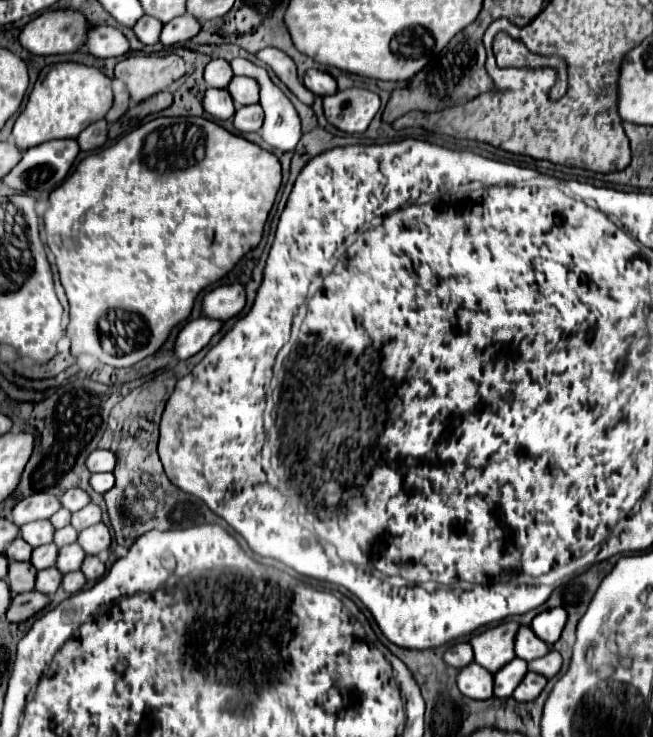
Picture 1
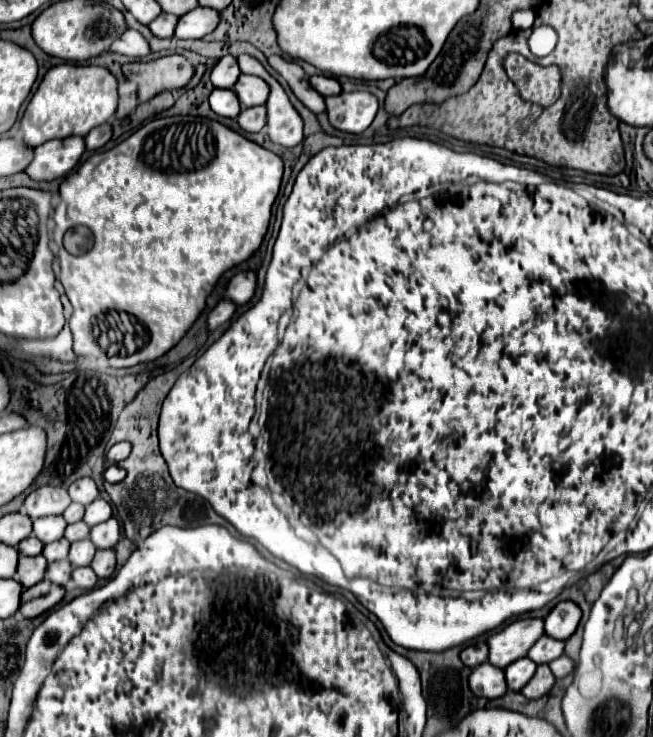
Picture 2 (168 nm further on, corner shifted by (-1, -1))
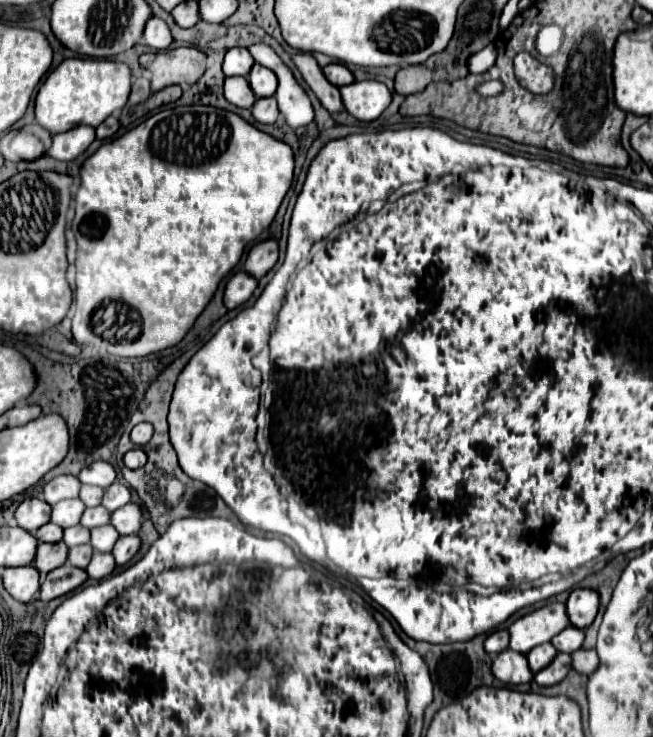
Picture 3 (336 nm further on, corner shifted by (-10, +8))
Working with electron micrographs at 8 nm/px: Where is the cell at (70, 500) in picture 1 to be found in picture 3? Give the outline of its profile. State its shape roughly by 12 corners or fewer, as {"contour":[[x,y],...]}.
{"contour":[[98,461],[82,469],[84,485],[106,489],[116,473],[110,463]]}

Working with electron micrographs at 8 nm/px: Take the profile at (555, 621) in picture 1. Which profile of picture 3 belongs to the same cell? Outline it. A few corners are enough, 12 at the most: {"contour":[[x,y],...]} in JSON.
{"contour":[[574,589],[566,603],[570,625],[588,627],[598,613],[596,591]]}

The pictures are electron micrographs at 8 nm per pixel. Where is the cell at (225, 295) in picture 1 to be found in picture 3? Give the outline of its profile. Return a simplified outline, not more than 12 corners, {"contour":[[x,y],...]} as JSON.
{"contour":[[270,239],[250,249],[244,271],[262,279],[278,261]]}

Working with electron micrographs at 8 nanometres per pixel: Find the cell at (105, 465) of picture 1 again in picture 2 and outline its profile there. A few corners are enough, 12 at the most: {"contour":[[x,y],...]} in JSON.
{"contour":[[117,442],[107,456],[119,462],[131,454],[129,442]]}

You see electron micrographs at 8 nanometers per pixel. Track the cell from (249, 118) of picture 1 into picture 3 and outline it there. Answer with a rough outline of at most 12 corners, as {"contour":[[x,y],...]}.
{"contour":[[274,97],[256,99],[252,115],[258,123],[274,123],[278,107]]}

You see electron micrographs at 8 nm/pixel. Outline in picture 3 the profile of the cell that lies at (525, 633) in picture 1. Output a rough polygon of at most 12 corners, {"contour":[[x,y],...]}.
{"contour":[[568,625],[550,643],[562,653],[582,647],[584,631]]}

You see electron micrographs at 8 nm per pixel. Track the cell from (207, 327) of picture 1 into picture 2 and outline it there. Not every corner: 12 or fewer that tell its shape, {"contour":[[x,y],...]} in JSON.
{"contour":[[219,300],[207,320],[209,330],[219,328],[233,316],[235,306]]}

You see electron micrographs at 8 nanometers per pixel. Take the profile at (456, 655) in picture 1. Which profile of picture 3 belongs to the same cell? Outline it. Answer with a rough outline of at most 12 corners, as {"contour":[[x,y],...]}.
{"contour":[[498,629],[484,641],[488,655],[498,655],[508,647],[508,631]]}

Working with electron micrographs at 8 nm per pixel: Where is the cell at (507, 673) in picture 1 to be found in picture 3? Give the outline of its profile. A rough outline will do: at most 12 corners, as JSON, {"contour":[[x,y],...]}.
{"contour":[[542,643],[526,653],[532,673],[544,669],[554,657],[556,649]]}

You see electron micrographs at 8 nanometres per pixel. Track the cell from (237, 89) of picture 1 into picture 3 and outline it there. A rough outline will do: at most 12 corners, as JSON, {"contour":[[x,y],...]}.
{"contour":[[256,63],[248,83],[258,97],[272,97],[278,81],[270,69]]}

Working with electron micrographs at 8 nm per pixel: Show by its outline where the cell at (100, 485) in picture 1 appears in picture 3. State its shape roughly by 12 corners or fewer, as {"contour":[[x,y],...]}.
{"contour":[[140,449],[124,455],[128,469],[140,469],[146,465],[146,455]]}

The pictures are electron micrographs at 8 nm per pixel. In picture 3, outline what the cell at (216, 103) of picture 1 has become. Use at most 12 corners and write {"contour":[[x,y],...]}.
{"contour":[[228,77],[224,97],[250,109],[254,93],[244,77]]}

